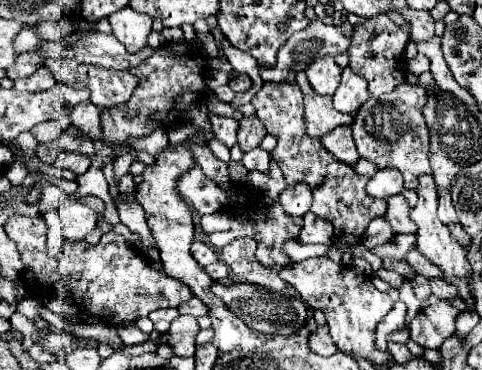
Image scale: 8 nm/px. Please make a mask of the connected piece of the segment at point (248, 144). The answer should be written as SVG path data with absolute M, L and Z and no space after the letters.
M243 116L241 118L241 128L239 128L239 134L237 134L239 136L239 148L241 148L241 152L245 154L245 152L257 148L265 134L267 132L265 132L261 120L257 120L257 116L253 116L253 118L245 118Z

